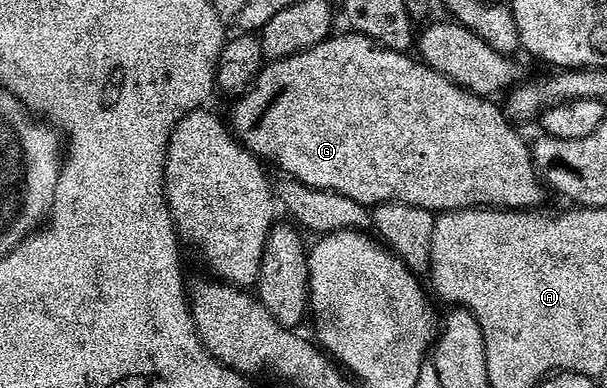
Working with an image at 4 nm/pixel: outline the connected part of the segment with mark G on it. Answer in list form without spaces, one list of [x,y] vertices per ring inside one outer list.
[[[358,33],[346,34],[336,34],[321,45],[300,55],[274,60],[270,65],[264,67],[258,81],[245,94],[234,100],[235,108],[231,111],[231,119],[229,118],[230,126],[233,128],[235,138],[256,159],[267,165],[276,163],[284,171],[282,173],[284,176],[322,191],[336,191],[369,209],[379,207],[382,203],[417,205],[432,213],[472,209],[530,211],[544,206],[543,191],[545,192],[545,187],[539,178],[538,171],[535,170],[532,148],[519,136],[518,129],[514,127],[516,124],[508,118],[500,104],[499,108],[490,98],[474,95],[472,91],[459,87],[452,79],[447,79],[441,73],[437,73],[418,58],[410,59],[412,57],[410,54],[401,51],[388,51],[387,48],[380,47],[372,39],[367,39]]]

